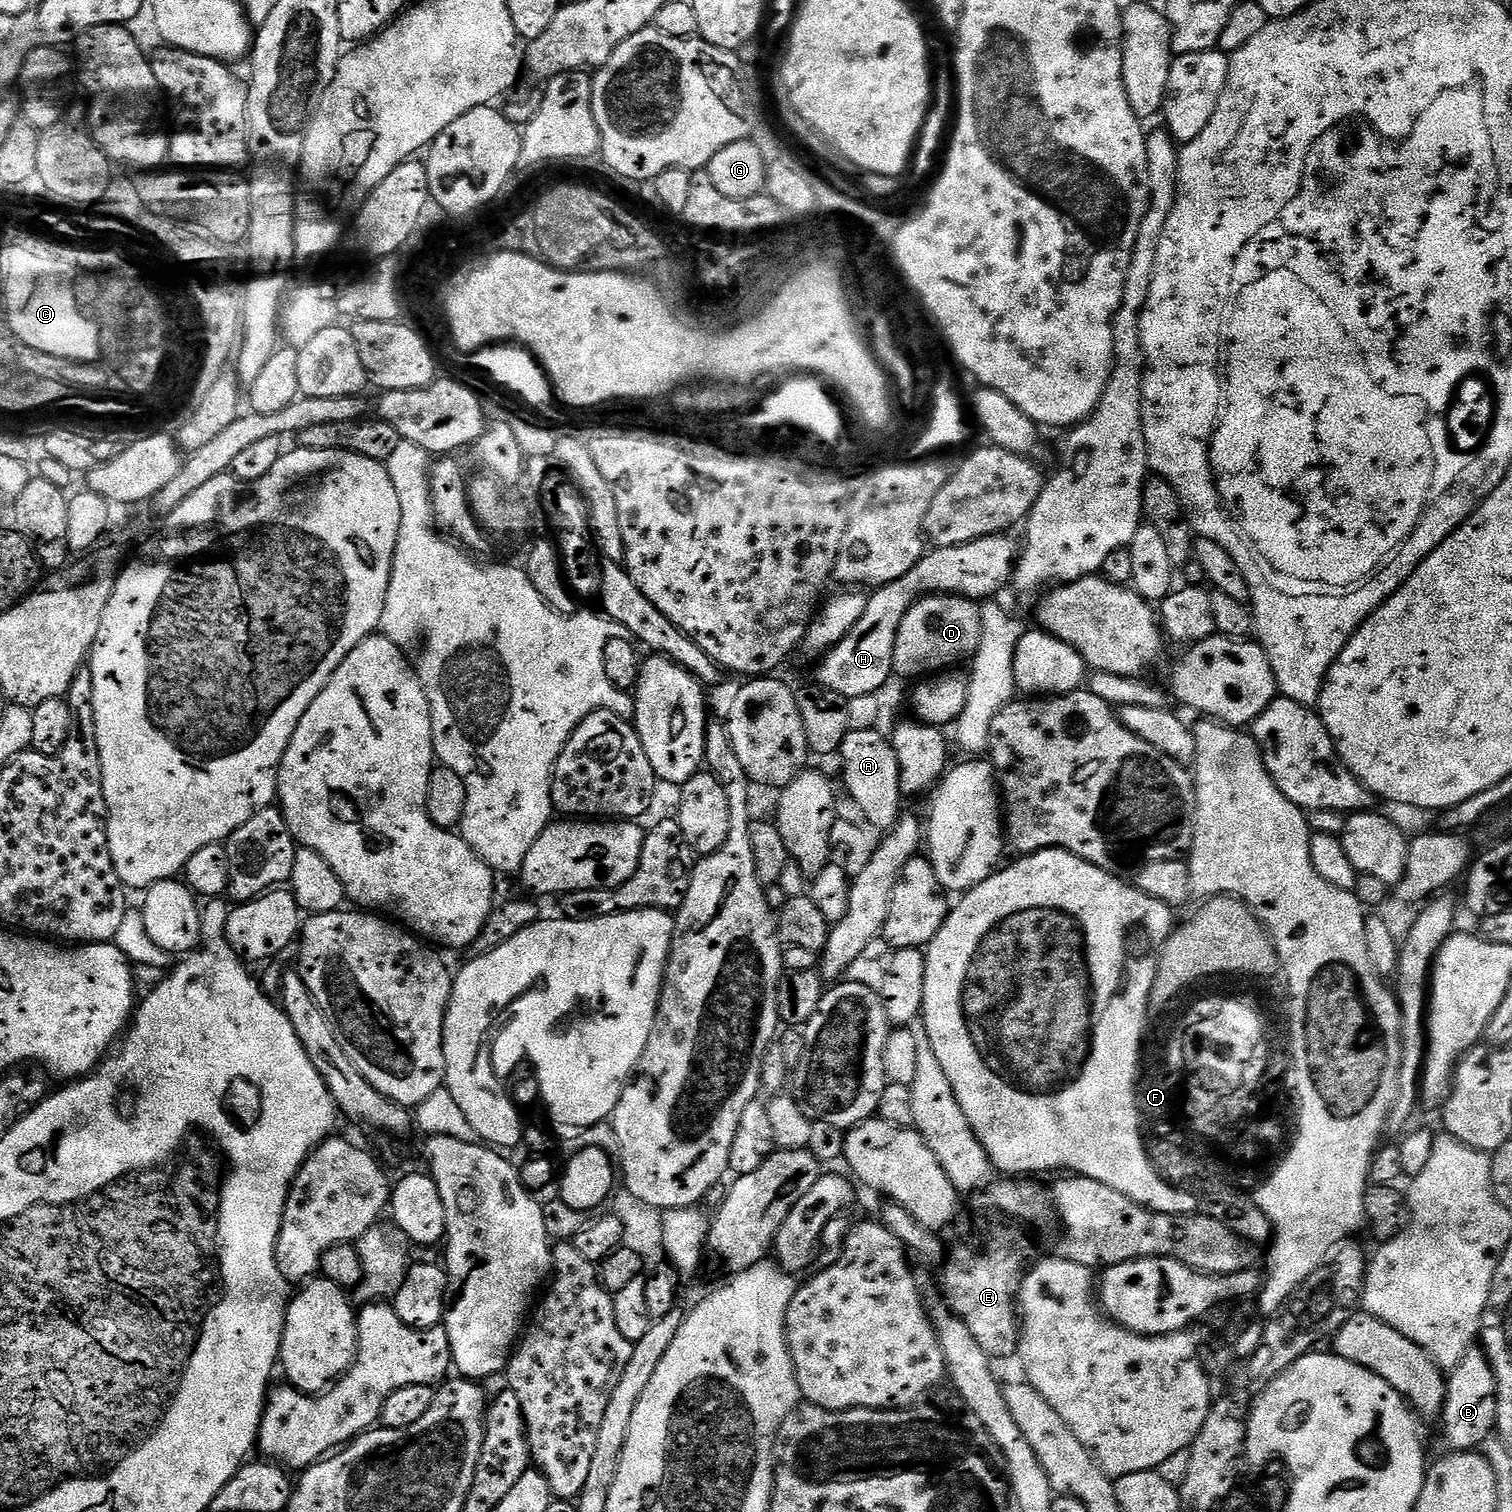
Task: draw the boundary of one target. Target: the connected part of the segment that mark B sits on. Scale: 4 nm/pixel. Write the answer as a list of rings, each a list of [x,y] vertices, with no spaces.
[[[1473,1346],[1447,1373],[1448,1390],[1444,1399],[1444,1440],[1452,1452],[1471,1452],[1479,1449],[1488,1435],[1496,1432],[1496,1375],[1483,1347]]]

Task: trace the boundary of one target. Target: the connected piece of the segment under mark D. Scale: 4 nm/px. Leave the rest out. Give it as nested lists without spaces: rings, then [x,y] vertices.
[[[933,594],[912,604],[899,623],[895,634],[893,673],[904,678],[922,678],[952,667],[974,657],[982,638],[981,605],[964,596]]]

